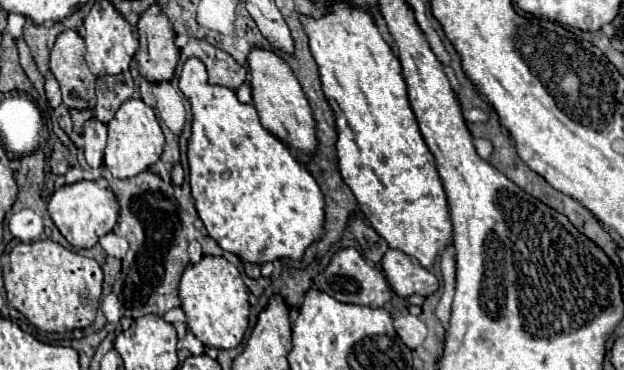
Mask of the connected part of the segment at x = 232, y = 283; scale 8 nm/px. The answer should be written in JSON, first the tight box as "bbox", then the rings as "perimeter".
{"bbox":[179,256,249,348],"perimeter":[[[203,256],[197,264],[189,264],[179,284],[181,308],[187,316],[189,330],[205,344],[223,348],[235,348],[249,326],[249,302],[247,286],[241,280],[239,270],[221,256]]]}

